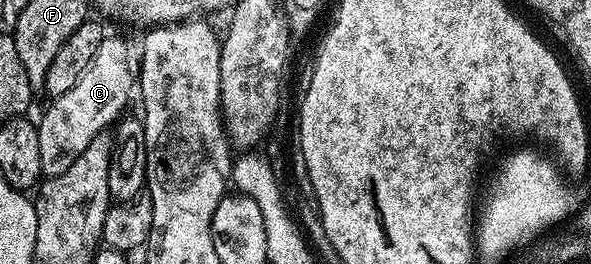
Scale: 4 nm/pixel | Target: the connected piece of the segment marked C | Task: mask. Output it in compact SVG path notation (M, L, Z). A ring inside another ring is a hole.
M104 35L95 60L89 62L77 86L73 86L73 90L68 90L66 94L54 97L50 101L51 105L44 110L43 117L37 120L43 176L59 176L69 170L85 146L89 146L97 134L108 131L124 115L123 107L131 92L133 96L136 84L137 60L134 55L131 57L130 46L119 36Z

